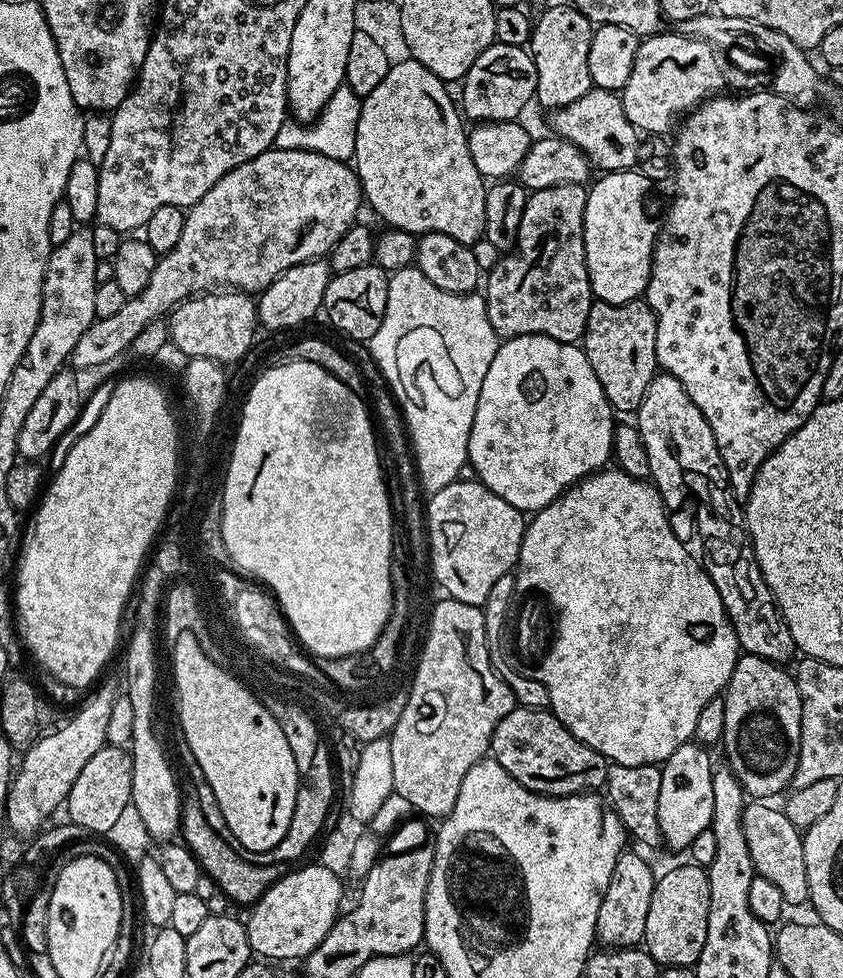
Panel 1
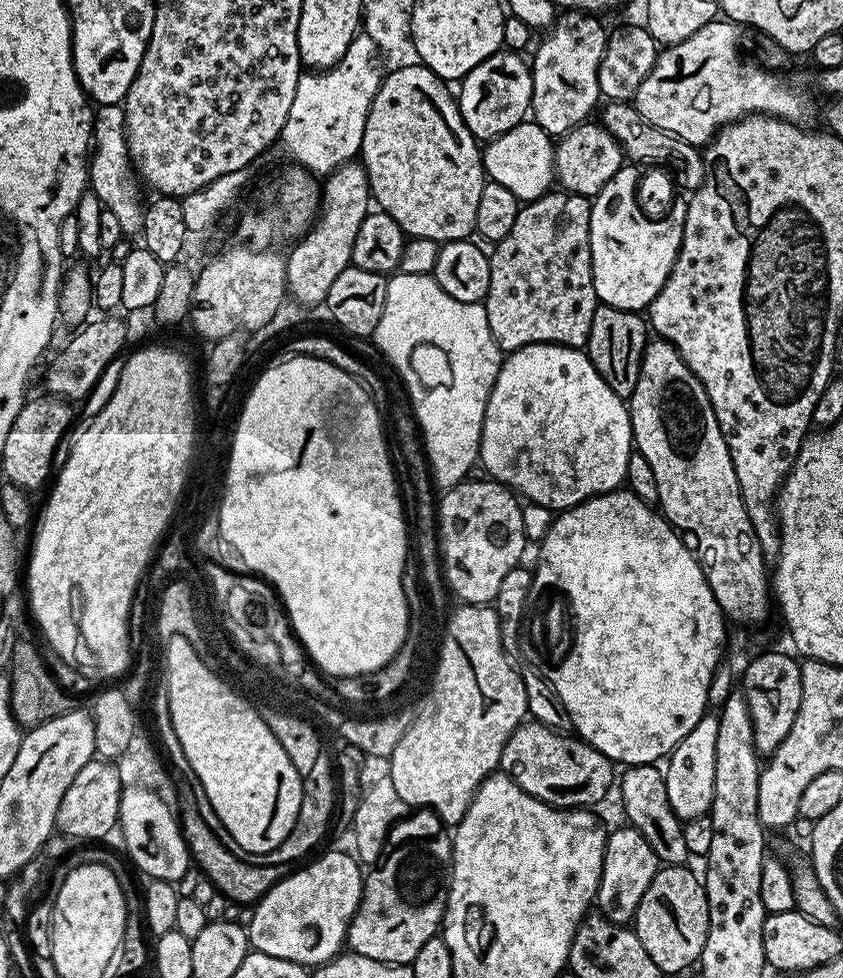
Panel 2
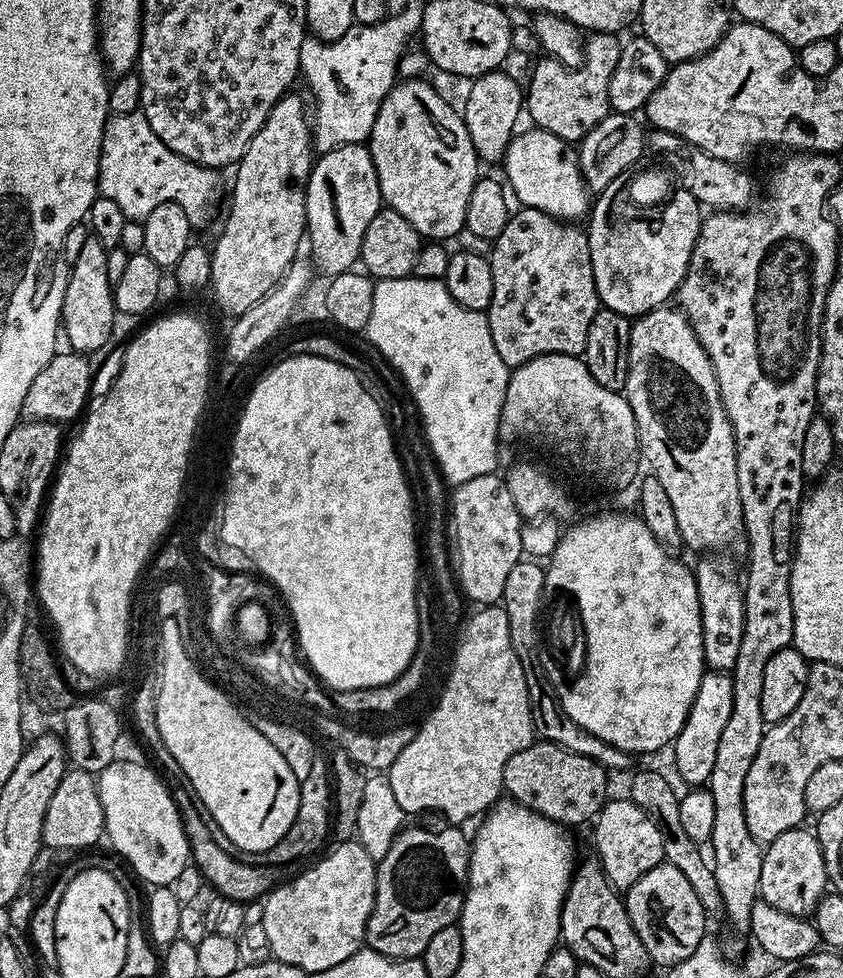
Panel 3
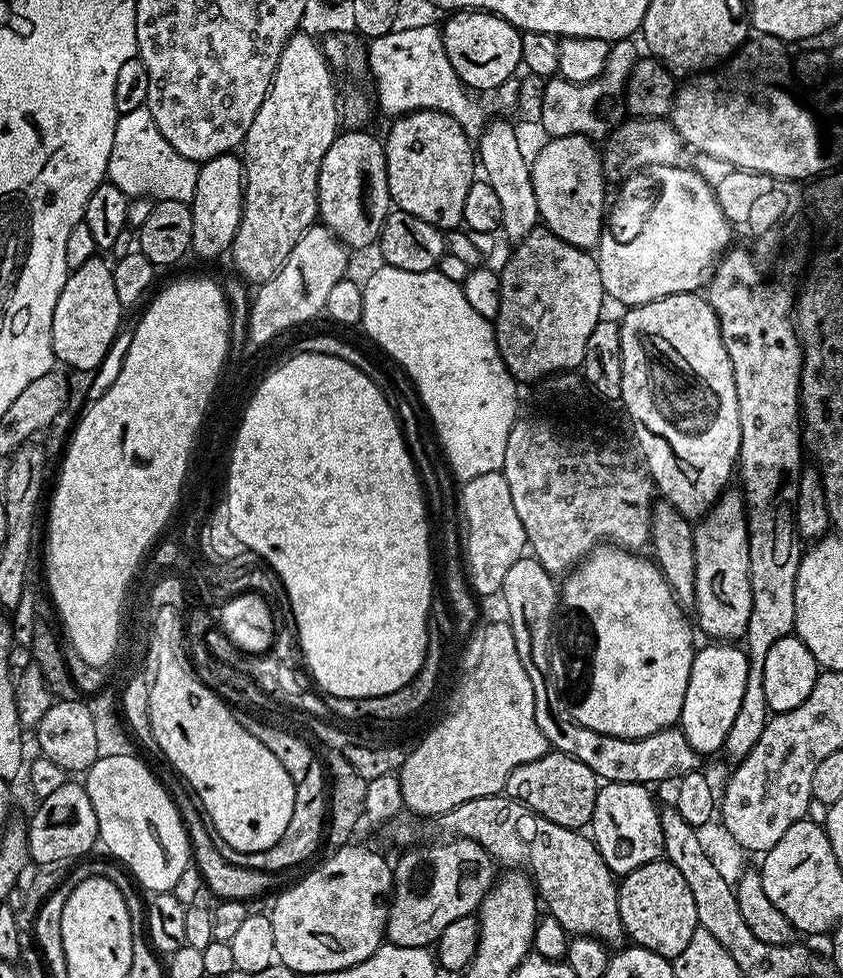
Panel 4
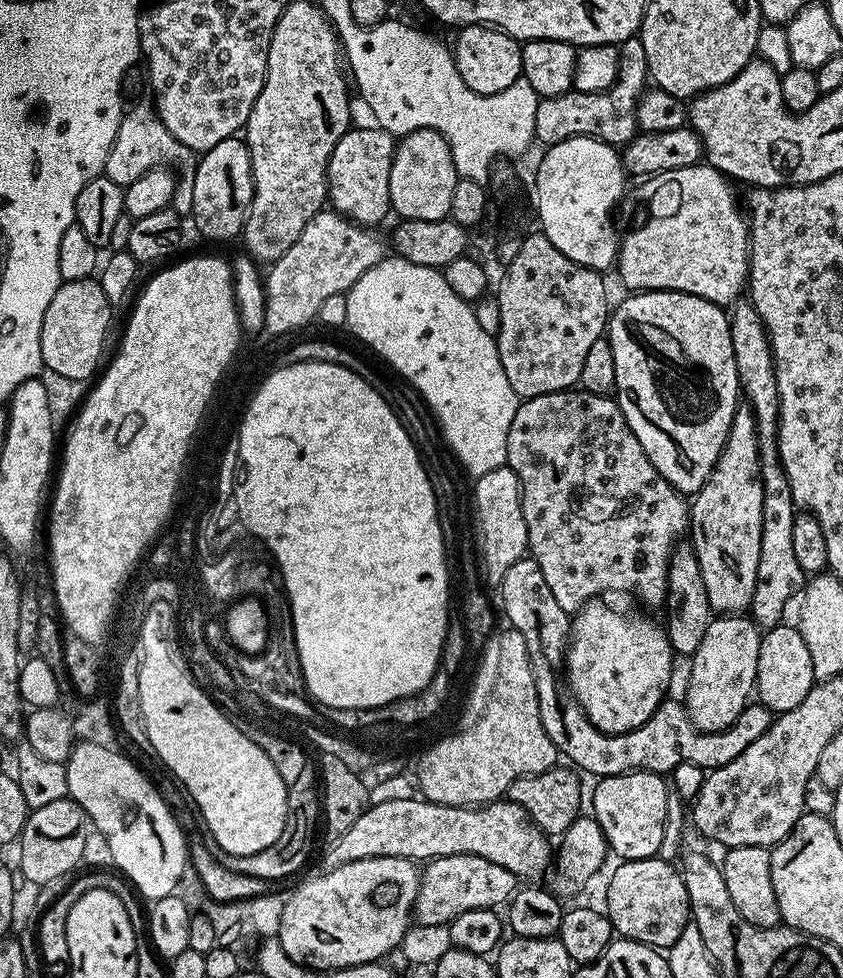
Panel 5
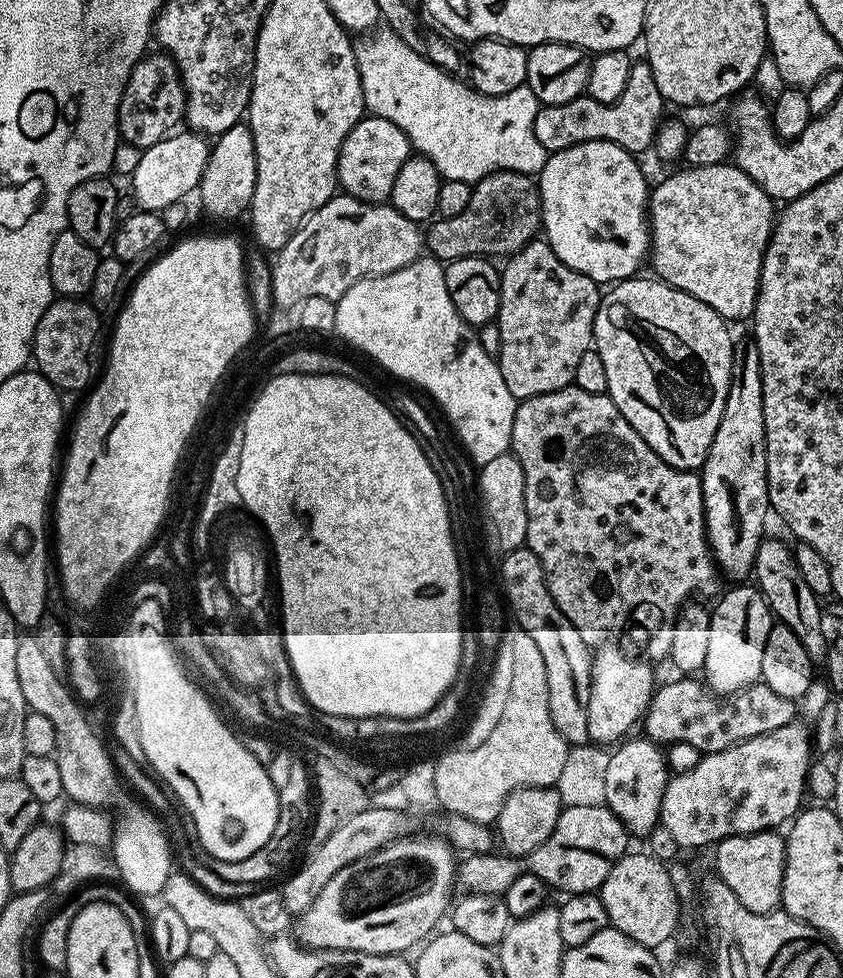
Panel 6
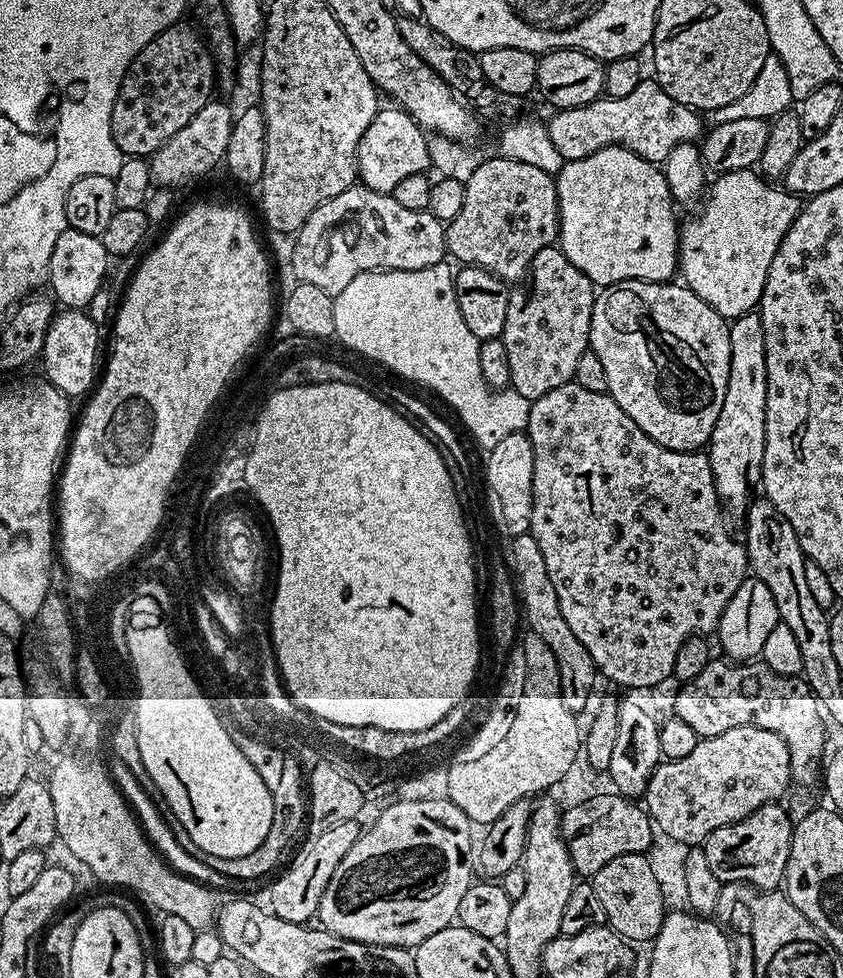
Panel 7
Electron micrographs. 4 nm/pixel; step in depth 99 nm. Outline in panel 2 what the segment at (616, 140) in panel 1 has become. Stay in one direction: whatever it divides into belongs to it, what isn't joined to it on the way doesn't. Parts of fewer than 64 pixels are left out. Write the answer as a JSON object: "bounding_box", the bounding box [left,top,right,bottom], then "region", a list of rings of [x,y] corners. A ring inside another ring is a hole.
{"bounding_box":[603,102,706,190],"region":[[[608,102],[603,108],[603,126],[620,143],[620,149],[624,151],[629,161],[637,160],[632,162],[637,165],[644,164],[640,166],[666,166],[677,189],[695,190],[704,183],[706,165],[701,149],[697,145],[672,136],[666,130],[658,130],[658,126],[646,122],[646,118],[642,118],[642,114],[638,114],[638,110],[631,103]]]}

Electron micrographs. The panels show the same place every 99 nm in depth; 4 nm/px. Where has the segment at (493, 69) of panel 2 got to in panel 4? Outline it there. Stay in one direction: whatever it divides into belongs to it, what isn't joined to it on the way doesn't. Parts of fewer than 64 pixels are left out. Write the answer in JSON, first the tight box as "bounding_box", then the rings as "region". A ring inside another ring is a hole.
{"bounding_box":[476,120,539,242],"region":[[[498,120],[481,129],[476,142],[476,162],[481,175],[493,187],[501,203],[500,230],[512,242],[518,242],[529,235],[539,223],[537,198],[534,197],[531,167],[517,149],[514,139],[514,125],[511,121]]]}

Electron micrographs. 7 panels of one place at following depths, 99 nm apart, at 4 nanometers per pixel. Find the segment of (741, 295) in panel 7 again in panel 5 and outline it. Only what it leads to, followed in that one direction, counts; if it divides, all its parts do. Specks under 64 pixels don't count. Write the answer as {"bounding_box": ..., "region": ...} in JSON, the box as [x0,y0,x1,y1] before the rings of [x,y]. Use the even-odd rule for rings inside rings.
{"bounding_box":[614,162,748,306],"region":[[[701,162],[678,170],[658,172],[654,177],[654,183],[656,183],[656,189],[653,190],[652,197],[648,200],[648,217],[643,217],[640,222],[640,232],[628,230],[628,238],[625,241],[619,241],[618,244],[614,268],[615,271],[620,271],[621,282],[632,292],[685,292],[721,306],[728,306],[739,301],[741,299],[740,291],[742,293],[745,291],[748,282],[748,220],[745,213],[743,216],[739,206],[736,205],[736,196],[732,193],[731,186],[733,187],[733,185],[730,183],[729,177],[717,168],[713,168],[711,164]]]}

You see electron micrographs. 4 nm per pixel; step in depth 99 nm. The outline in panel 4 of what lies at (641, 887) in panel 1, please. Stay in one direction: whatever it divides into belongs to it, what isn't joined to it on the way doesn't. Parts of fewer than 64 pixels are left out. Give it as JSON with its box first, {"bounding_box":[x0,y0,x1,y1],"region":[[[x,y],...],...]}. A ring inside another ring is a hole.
{"bounding_box":[590,782,664,878],"region":[[[604,782],[596,795],[590,835],[606,866],[617,877],[623,878],[638,870],[638,866],[646,866],[651,860],[661,859],[664,851],[660,808],[648,792],[651,791],[642,784]]]}

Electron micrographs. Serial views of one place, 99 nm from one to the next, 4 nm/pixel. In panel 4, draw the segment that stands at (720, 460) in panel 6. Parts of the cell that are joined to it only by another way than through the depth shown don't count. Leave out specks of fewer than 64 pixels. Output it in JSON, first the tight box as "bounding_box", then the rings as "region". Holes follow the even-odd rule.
{"bounding_box":[694,491,752,642],"region":[[[724,491],[709,512],[695,525],[694,590],[696,591],[695,623],[712,642],[736,642],[748,631],[752,613],[750,586],[750,542],[748,514],[743,491]]]}

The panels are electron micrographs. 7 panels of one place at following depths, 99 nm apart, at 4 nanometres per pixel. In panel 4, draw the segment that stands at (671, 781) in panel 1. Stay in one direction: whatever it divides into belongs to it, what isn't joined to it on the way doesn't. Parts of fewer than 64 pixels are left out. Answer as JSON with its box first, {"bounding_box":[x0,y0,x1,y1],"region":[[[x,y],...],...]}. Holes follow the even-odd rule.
{"bounding_box":[678,642,748,758],"region":[[[708,642],[705,645],[697,651],[690,666],[690,682],[686,686],[686,698],[682,698],[678,727],[692,749],[707,758],[711,752],[719,753],[723,749],[726,734],[730,734],[730,726],[734,726],[738,706],[742,706],[748,677],[748,654],[732,642]]]}

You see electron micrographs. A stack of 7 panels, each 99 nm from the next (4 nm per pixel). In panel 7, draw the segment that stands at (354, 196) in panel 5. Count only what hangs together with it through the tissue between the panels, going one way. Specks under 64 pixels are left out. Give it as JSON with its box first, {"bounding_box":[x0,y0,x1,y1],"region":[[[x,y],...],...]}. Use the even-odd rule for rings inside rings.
{"bounding_box":[356,106,432,193],"region":[[[395,106],[381,107],[374,122],[366,126],[356,151],[358,180],[372,192],[391,193],[398,182],[410,178],[410,174],[427,173],[432,168],[428,149],[429,137],[424,128],[410,114]]]}

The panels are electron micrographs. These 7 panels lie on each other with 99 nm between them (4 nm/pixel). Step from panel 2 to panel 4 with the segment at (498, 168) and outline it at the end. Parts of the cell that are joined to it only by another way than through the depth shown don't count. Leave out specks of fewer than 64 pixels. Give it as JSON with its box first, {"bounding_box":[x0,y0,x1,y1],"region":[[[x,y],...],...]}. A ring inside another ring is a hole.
{"bounding_box":[530,136,606,250],"region":[[[558,136],[549,139],[541,152],[530,163],[534,197],[543,227],[549,228],[555,236],[585,250],[595,249],[605,231],[606,200],[604,204],[604,171],[600,165],[600,154],[595,144],[586,136]]]}

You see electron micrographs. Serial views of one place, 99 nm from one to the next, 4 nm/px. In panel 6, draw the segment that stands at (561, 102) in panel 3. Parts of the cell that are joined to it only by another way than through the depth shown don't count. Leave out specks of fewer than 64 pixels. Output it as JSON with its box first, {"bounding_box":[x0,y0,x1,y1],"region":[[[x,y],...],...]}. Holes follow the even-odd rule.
{"bounding_box":[534,62,666,154],"region":[[[636,62],[630,70],[630,82],[626,82],[626,90],[622,90],[622,98],[607,104],[585,94],[570,102],[543,105],[534,118],[534,135],[549,154],[595,140],[614,142],[627,152],[641,154],[653,147],[656,131],[666,116],[664,108],[666,101],[658,90],[658,82],[654,82],[650,66]]]}

